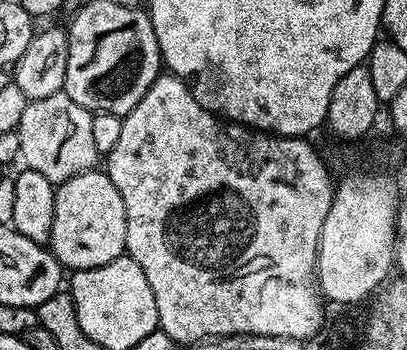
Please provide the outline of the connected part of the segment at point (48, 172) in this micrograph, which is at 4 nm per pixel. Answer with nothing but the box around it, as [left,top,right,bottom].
[17,93,99,184]

